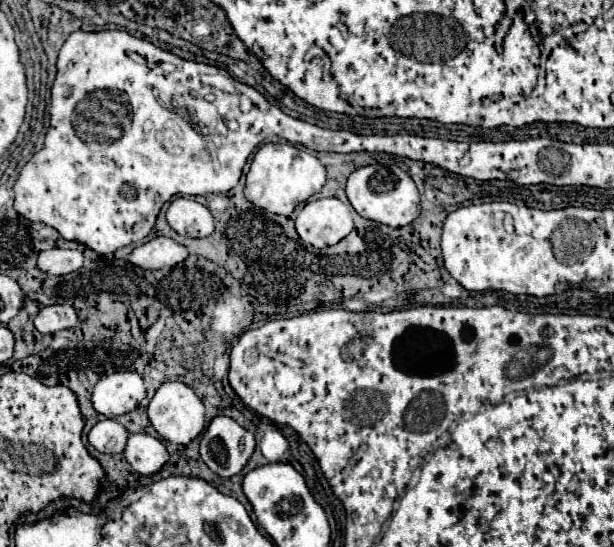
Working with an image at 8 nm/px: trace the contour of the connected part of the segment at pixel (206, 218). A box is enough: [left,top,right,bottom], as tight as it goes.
[167,197,215,237]

